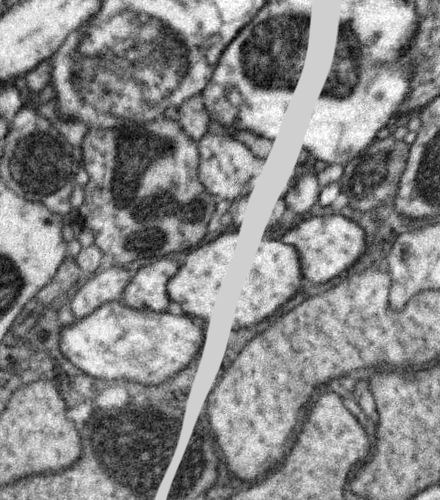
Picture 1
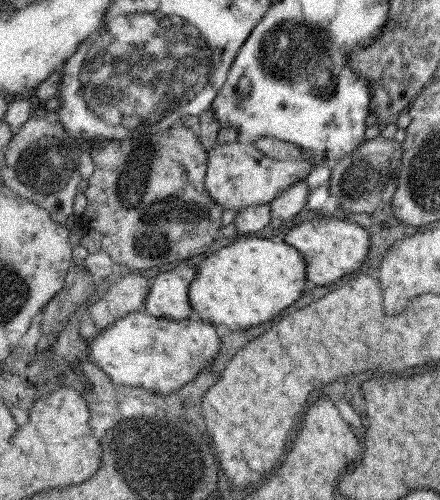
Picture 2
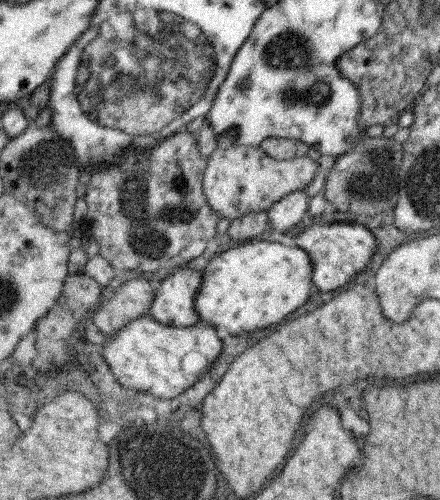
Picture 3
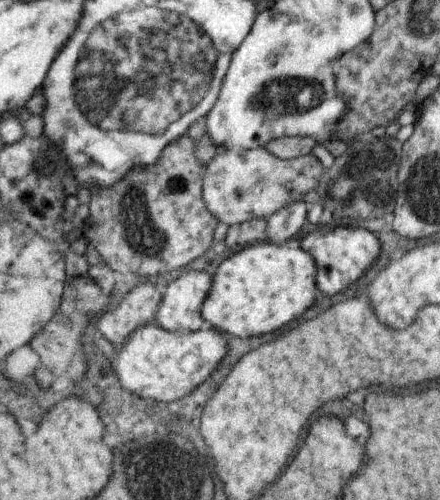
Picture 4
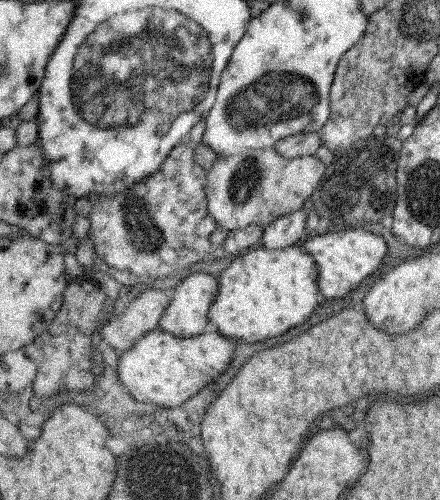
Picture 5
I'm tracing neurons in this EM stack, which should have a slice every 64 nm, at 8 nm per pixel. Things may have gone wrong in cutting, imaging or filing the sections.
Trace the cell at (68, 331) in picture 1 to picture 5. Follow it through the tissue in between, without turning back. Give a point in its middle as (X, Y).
(162, 370)

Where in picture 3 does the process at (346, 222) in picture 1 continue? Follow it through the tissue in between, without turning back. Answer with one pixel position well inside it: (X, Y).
(339, 251)

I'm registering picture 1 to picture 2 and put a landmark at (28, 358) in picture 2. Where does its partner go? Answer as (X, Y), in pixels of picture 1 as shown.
(10, 354)

